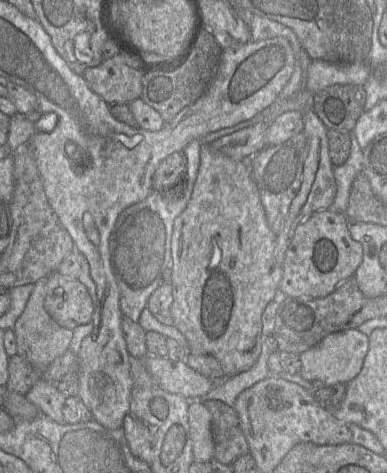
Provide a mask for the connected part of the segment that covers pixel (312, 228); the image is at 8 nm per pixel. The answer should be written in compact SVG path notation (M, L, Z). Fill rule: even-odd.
M324 209L312 213L296 227L282 264L279 289L284 295L322 298L332 293L340 282L354 275L363 260L363 247L361 243L351 237L349 224L350 221L344 213Z

